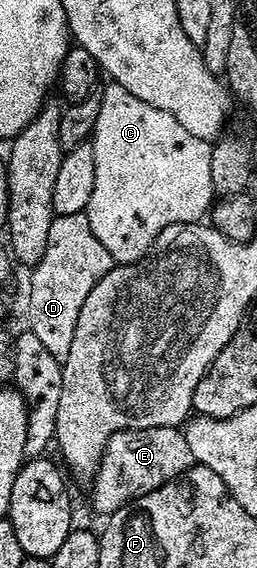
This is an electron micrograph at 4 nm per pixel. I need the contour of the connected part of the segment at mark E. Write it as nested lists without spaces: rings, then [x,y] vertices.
[[[150,427],[115,433],[105,445],[100,465],[90,481],[92,505],[103,515],[110,515],[142,495],[150,495],[150,491],[166,482],[183,478],[193,464],[190,443],[186,443],[179,428]]]

